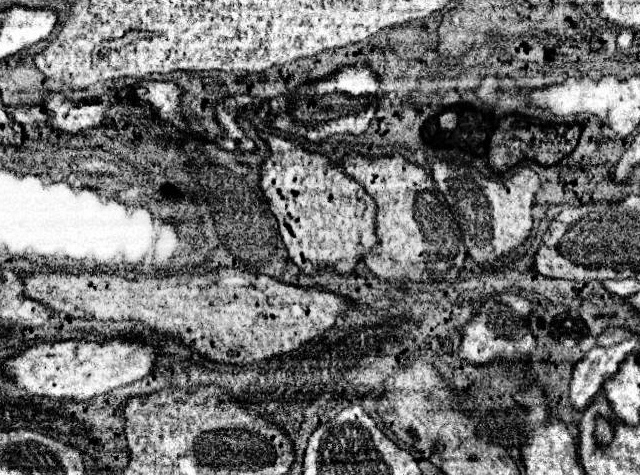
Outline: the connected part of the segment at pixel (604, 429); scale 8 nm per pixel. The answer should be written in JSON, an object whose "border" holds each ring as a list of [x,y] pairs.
{"border":[[[600,419],[598,421],[598,425],[596,425],[596,439],[598,439],[598,443],[600,445],[606,445],[606,443],[610,443],[610,439],[612,439],[612,425],[606,421],[606,419]]]}

